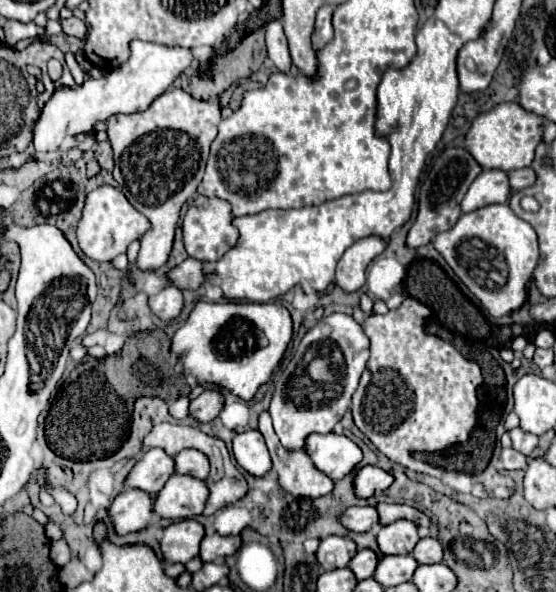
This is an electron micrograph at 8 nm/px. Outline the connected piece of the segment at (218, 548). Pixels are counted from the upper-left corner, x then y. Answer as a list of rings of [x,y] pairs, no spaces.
[[[211,534],[211,536],[203,538],[199,558],[203,562],[215,562],[215,560],[223,560],[223,558],[235,554],[239,548],[241,548],[241,538],[239,536]]]

